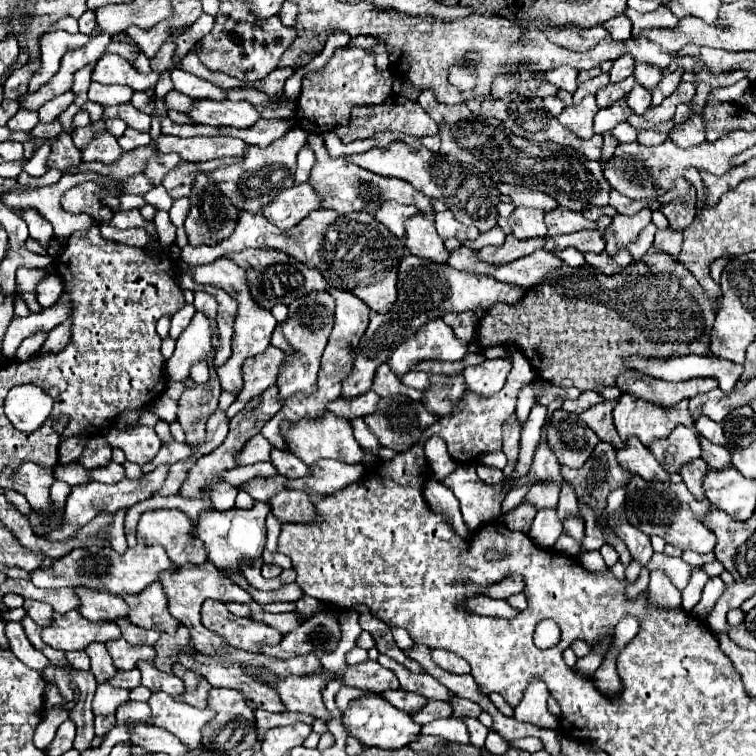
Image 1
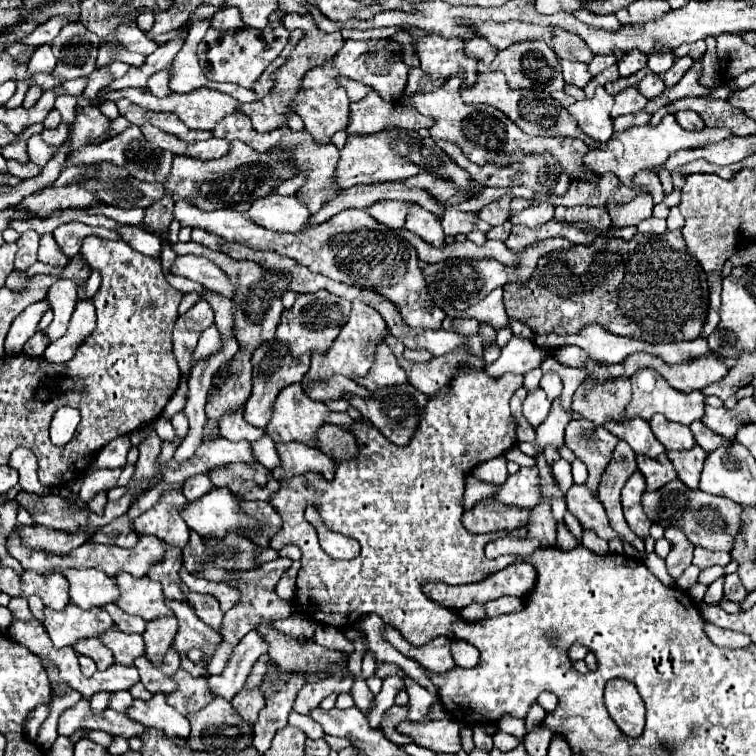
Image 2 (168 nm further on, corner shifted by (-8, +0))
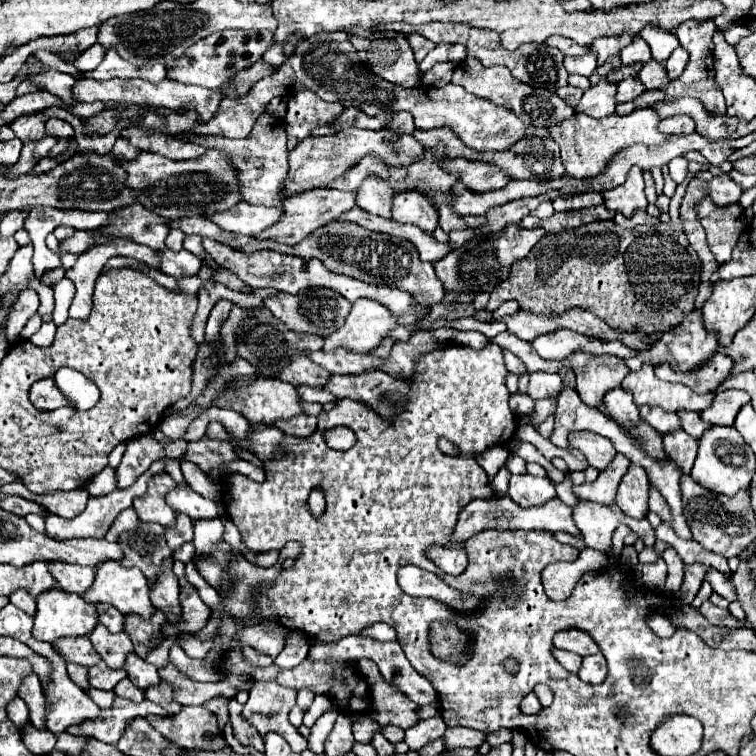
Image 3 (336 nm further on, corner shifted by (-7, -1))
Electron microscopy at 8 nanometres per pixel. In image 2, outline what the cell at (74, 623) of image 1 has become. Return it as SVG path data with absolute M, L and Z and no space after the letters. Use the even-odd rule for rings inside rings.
M68 604L64 610L44 608L44 614L46 618L42 626L46 628L54 648L72 646L78 640L100 636L100 632L114 626L104 608L82 610L76 604Z

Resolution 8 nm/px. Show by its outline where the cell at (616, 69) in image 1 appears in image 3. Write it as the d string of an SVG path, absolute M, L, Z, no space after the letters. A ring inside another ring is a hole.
M637 37L633 39L623 51L621 51L621 63L623 65L633 65L633 63L647 63L651 59L651 51L649 51L649 45Z

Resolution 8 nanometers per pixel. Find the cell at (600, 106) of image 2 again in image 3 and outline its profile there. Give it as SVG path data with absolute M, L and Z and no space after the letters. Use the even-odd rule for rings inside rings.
M601 79L595 87L589 87L583 93L575 111L587 113L593 119L609 117L615 113L615 91L617 87L613 83L609 83L607 79Z

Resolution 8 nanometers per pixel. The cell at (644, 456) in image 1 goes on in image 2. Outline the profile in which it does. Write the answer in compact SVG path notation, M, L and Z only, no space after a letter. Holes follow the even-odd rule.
M630 418L626 422L614 422L614 420L606 420L604 424L614 436L618 436L620 440L628 442L630 448L636 454L644 454L644 456L658 456L664 452L662 444L656 440L656 436L650 430L650 424L642 418Z

